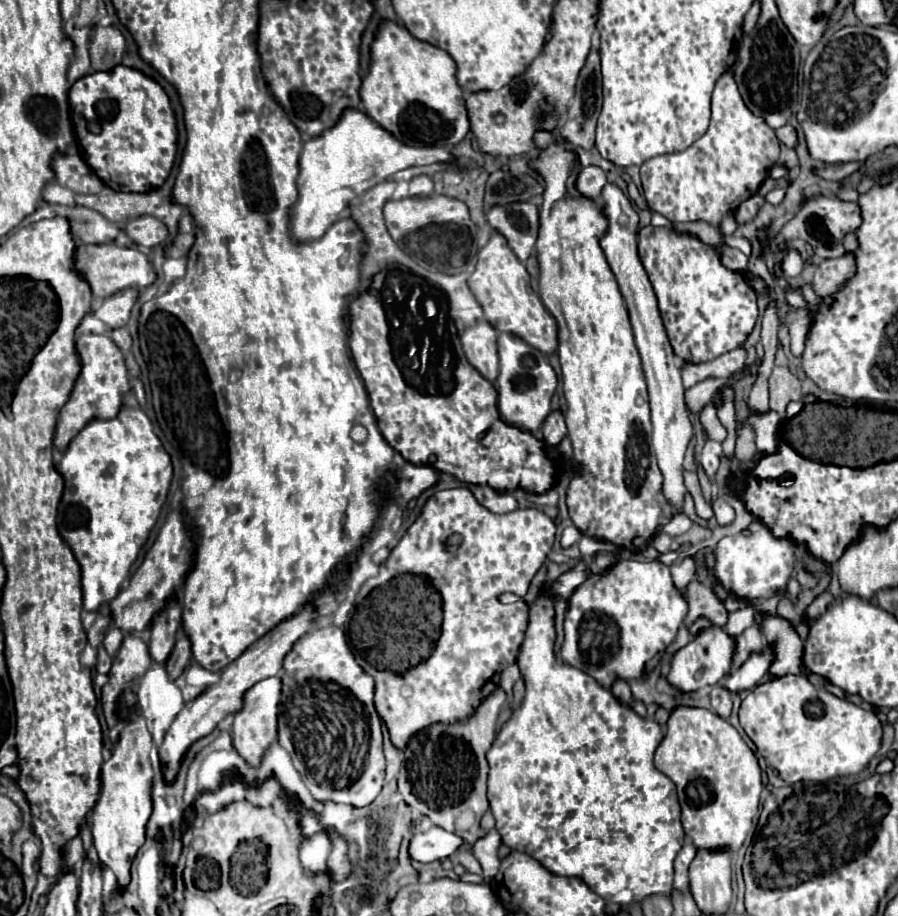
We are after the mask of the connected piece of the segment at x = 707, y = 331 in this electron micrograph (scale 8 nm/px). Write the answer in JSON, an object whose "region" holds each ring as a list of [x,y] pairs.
{"region":[[[645,226],[639,232],[639,256],[657,294],[661,318],[671,340],[671,346],[685,364],[715,360],[717,356],[735,350],[747,340],[757,320],[757,294],[753,294],[753,288],[747,286],[743,274],[731,272],[725,266],[721,266],[721,260],[717,258],[713,246],[707,246],[689,234],[675,234],[673,228],[669,226],[665,228]]]}

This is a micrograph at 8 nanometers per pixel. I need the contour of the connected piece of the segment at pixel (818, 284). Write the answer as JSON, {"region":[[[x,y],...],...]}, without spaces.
{"region":[[[847,252],[839,258],[823,260],[819,264],[819,270],[815,272],[811,288],[819,298],[827,298],[839,292],[845,286],[845,282],[853,278],[853,274],[855,274],[855,256]]]}

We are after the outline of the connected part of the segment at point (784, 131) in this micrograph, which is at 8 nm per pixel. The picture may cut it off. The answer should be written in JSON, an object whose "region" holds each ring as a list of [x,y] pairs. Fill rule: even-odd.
{"region":[[[785,124],[785,126],[777,128],[775,134],[777,134],[779,142],[783,142],[787,148],[795,148],[795,144],[797,144],[797,132],[795,132],[795,128],[791,124]]]}

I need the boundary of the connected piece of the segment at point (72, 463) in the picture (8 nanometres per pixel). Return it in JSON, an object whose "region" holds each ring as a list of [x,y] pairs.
{"region":[[[121,406],[119,414],[111,420],[93,418],[71,440],[69,448],[63,452],[63,460],[57,464],[57,470],[65,480],[57,514],[57,530],[81,566],[83,610],[97,612],[105,602],[117,596],[123,580],[129,576],[129,568],[159,518],[173,476],[171,460],[155,436],[147,414],[141,408]]]}

